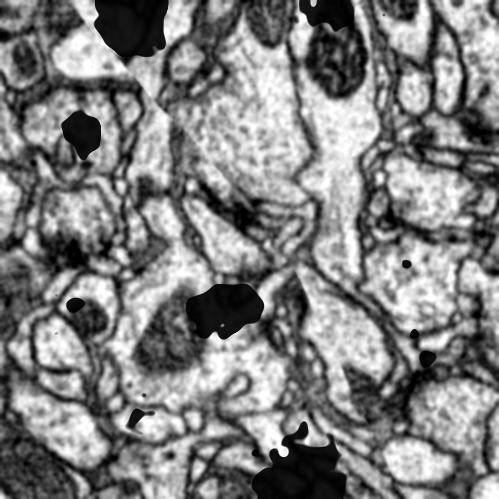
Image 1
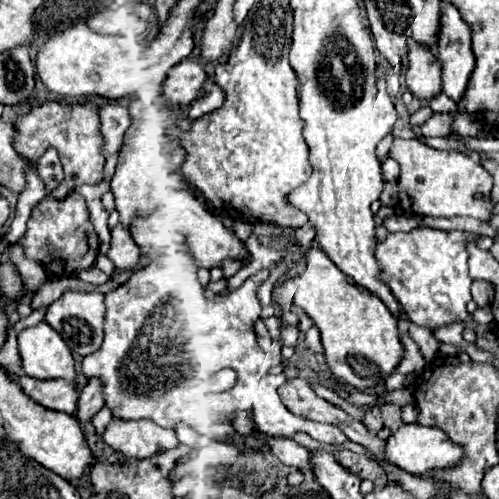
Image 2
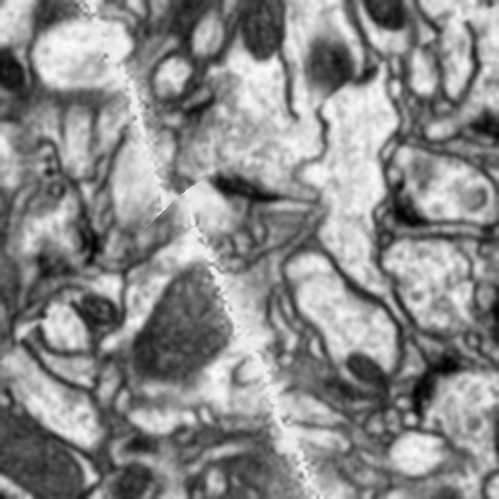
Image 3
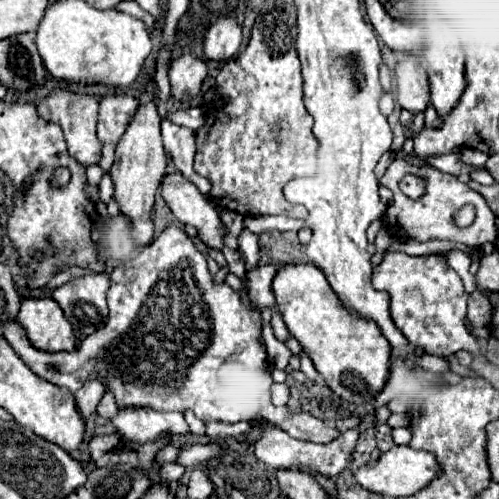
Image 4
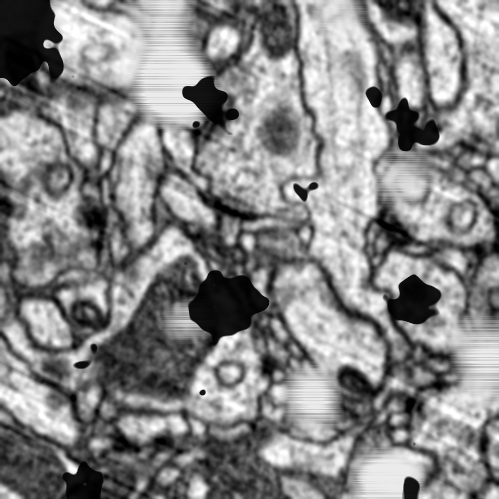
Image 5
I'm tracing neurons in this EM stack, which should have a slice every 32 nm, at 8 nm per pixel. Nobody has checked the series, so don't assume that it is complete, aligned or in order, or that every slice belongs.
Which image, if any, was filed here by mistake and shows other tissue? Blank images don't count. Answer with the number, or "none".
none

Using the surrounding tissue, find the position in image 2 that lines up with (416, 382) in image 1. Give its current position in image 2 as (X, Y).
(429, 371)

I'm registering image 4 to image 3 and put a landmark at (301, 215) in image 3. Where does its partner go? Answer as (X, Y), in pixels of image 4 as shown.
(293, 232)

